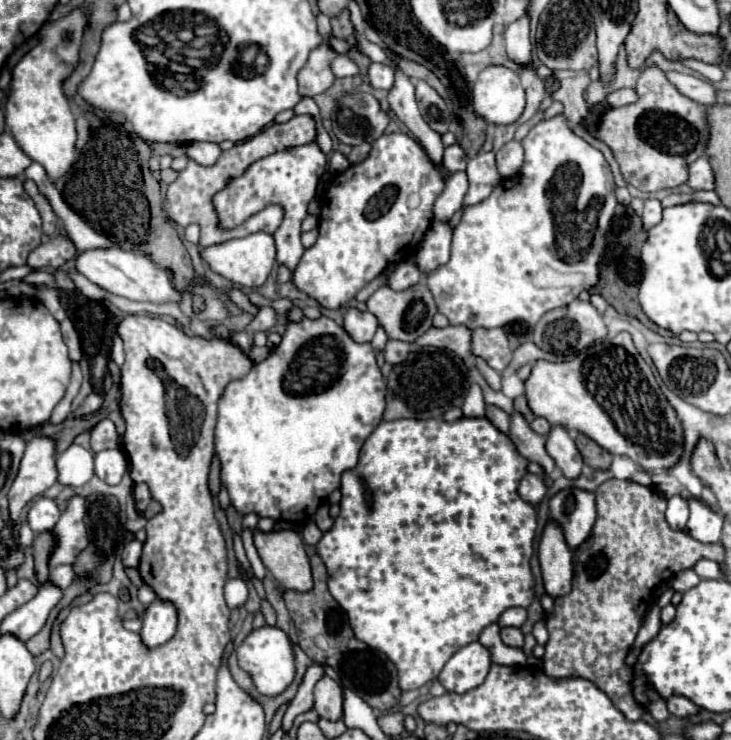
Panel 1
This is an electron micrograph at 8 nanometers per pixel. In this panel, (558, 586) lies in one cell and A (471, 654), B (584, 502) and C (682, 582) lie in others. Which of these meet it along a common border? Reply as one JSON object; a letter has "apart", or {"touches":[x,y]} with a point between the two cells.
{"A":"apart","B":{"touches":[563,532]},"C":"apart"}

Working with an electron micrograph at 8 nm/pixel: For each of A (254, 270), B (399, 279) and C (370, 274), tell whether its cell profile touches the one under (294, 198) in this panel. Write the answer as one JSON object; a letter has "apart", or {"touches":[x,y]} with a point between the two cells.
{"A":{"touches":[275,249]},"B":"apart","C":{"touches":[299,259]}}

